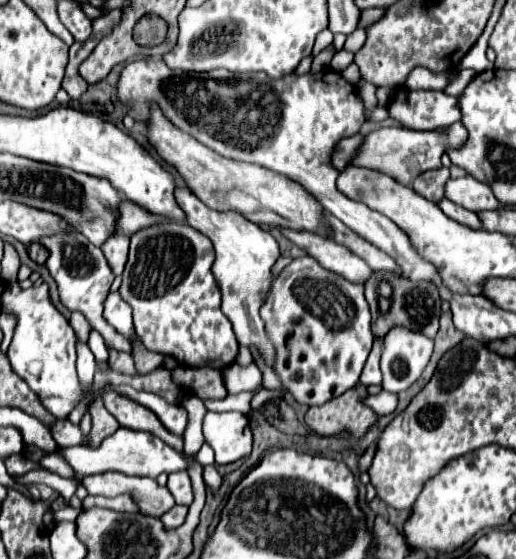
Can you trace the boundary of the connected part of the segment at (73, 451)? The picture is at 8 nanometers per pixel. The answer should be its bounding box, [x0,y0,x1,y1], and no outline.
[57,428,187,482]

